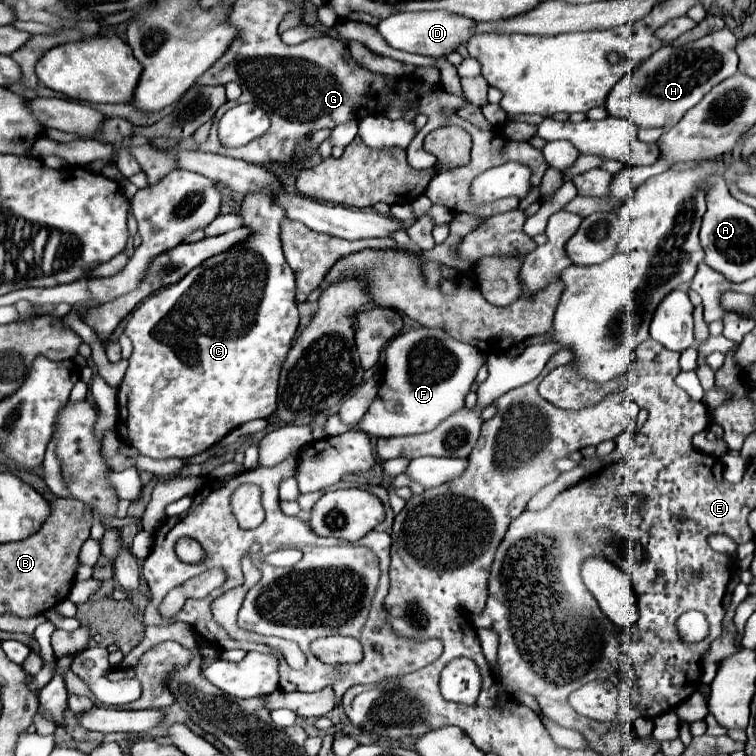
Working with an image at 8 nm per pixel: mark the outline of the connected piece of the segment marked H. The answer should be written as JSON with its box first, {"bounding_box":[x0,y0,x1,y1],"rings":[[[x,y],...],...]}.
{"bounding_box":[605,27,737,127],"rings":[[[725,27],[721,31],[713,31],[693,43],[681,47],[661,47],[655,51],[643,65],[629,75],[625,75],[609,93],[605,109],[613,117],[623,117],[635,123],[637,127],[673,127],[693,105],[697,105],[715,85],[725,81],[727,77],[737,73],[737,55],[733,51],[737,37]]]}

